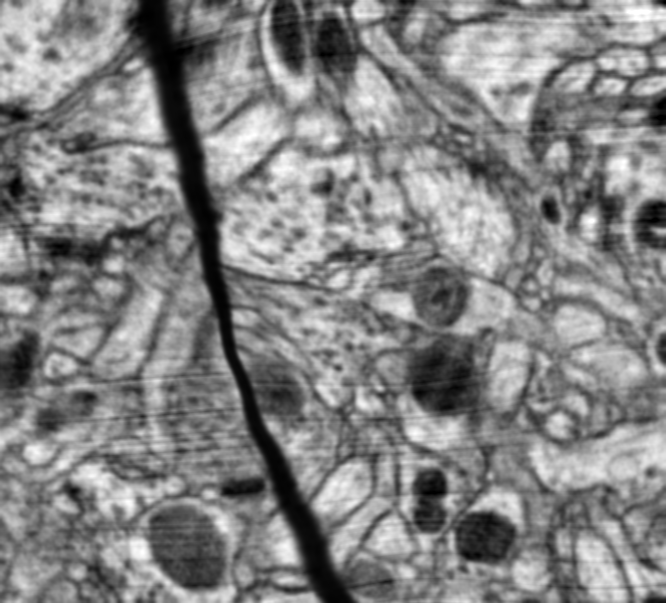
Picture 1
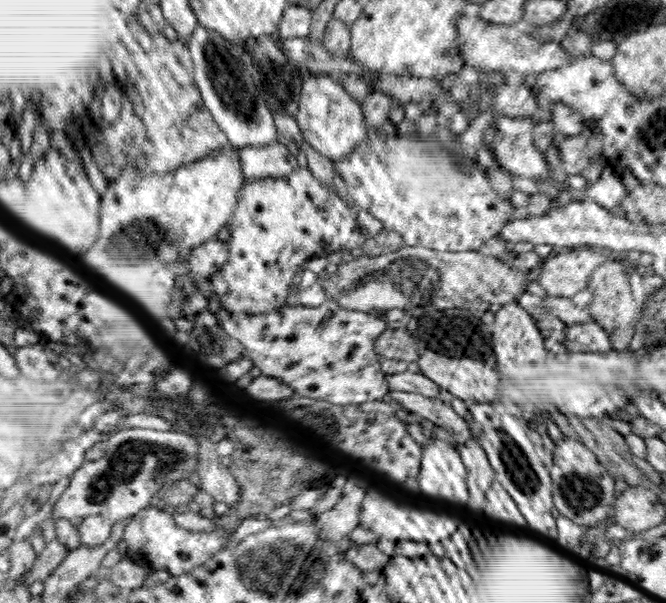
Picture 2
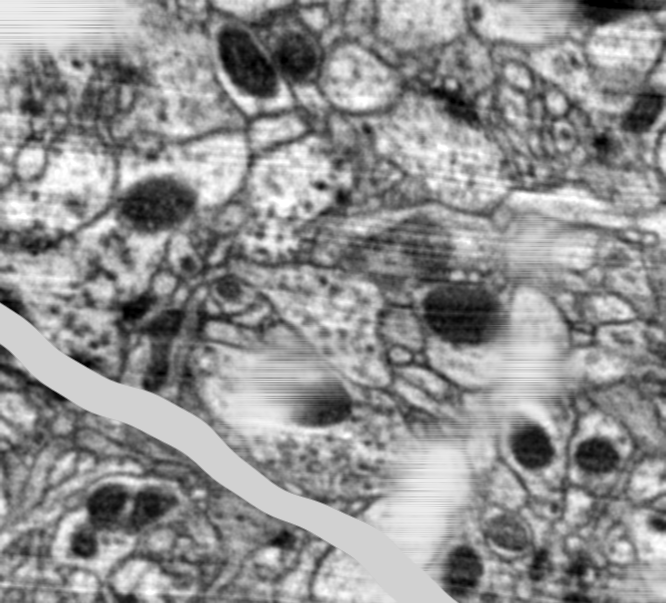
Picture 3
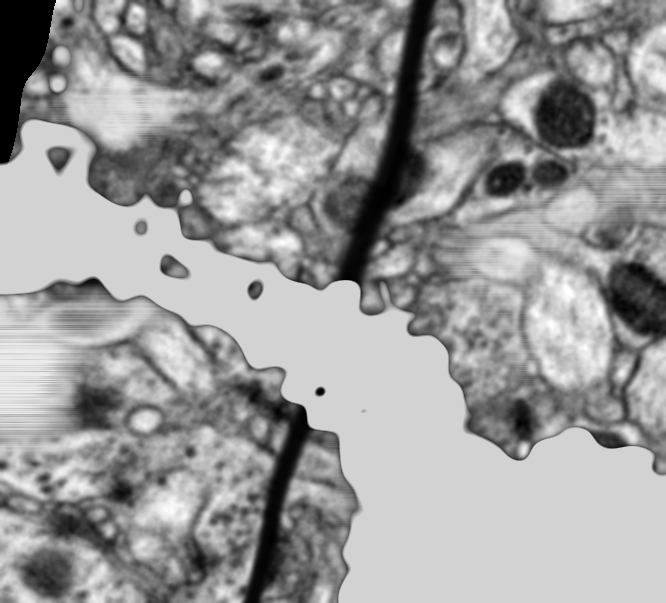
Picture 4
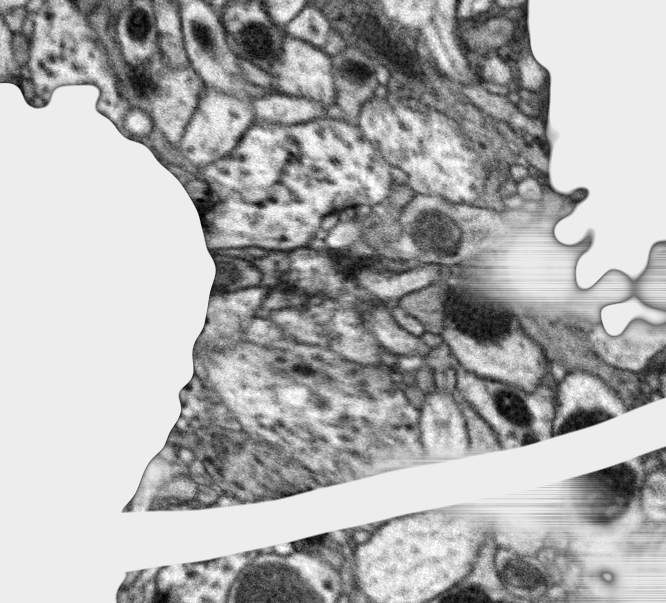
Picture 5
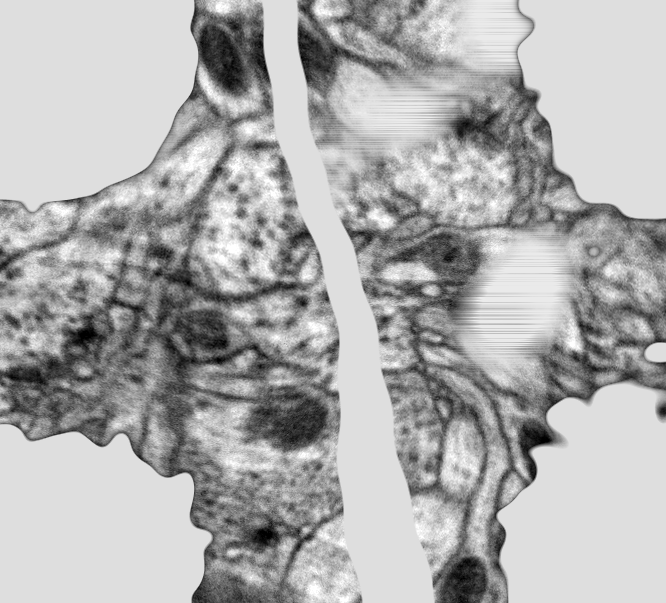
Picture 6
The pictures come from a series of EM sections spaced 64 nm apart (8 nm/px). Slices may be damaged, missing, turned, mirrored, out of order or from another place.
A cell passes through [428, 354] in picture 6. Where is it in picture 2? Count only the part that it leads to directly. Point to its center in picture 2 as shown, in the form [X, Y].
[407, 381]

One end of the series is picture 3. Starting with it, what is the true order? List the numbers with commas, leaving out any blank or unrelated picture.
3, 2, 6, 1, 4, 5

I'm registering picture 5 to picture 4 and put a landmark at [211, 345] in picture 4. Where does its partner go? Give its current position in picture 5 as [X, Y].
[240, 154]

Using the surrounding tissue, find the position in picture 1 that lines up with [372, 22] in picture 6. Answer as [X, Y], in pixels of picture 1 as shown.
[399, 31]

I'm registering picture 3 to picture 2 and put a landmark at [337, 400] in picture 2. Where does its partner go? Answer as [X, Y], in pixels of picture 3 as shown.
[347, 375]

